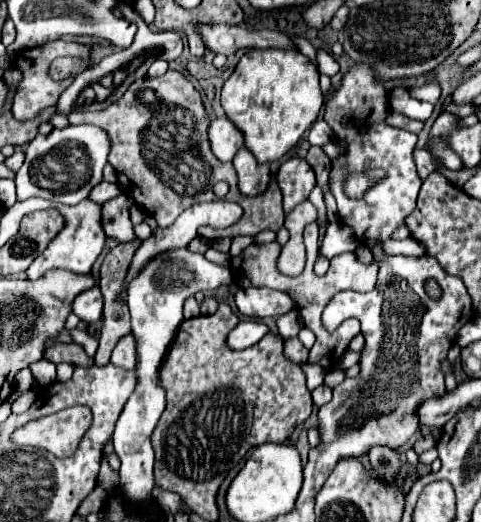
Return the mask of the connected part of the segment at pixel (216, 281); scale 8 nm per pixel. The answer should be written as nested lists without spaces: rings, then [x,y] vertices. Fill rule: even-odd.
[[[185,247],[175,251],[165,251],[153,257],[153,261],[145,263],[145,269],[133,277],[127,285],[127,305],[131,311],[131,333],[137,343],[137,387],[125,409],[117,421],[113,433],[113,445],[121,459],[121,493],[133,505],[145,505],[145,501],[153,501],[151,491],[155,489],[153,479],[153,447],[151,433],[165,411],[165,389],[161,389],[159,373],[165,361],[167,349],[173,343],[173,337],[183,321],[183,305],[197,291],[217,289],[219,285],[231,283],[231,271],[227,267],[219,267],[203,257],[203,253],[193,253]]]

